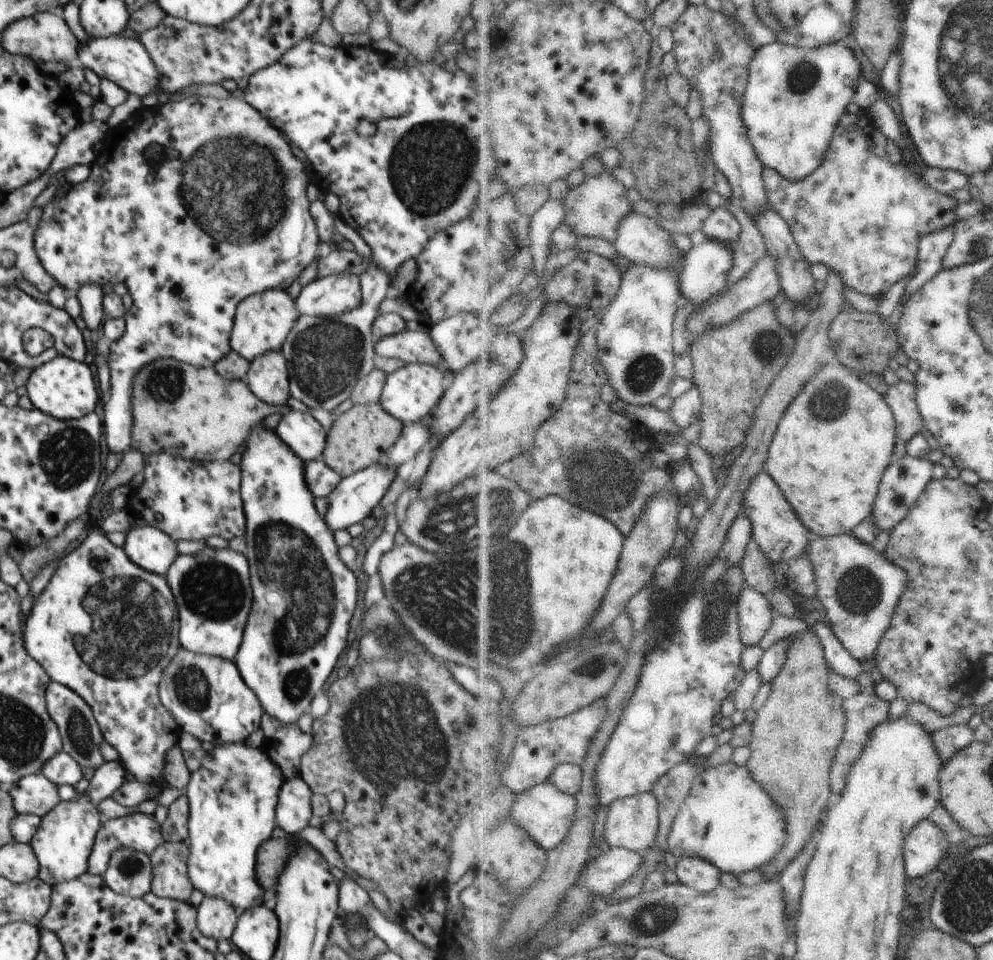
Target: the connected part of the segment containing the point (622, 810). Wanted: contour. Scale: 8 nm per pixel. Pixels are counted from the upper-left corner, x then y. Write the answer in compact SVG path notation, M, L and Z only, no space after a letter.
M654 791L618 800L610 808L604 838L610 848L628 848L645 854L652 849L660 838L661 801Z

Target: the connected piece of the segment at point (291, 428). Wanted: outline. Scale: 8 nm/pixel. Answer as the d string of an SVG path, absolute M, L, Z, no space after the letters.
M291 409L287 415L280 418L274 430L280 440L304 462L318 458L326 448L325 428L312 416L310 409Z

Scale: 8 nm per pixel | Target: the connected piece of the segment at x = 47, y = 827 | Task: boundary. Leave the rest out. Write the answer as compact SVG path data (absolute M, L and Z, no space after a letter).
M84 793L80 798L60 801L44 818L41 818L40 826L34 838L30 840L30 845L39 863L37 877L48 886L76 880L78 876L87 872L88 857L104 821L96 807L97 805L90 802L88 794Z

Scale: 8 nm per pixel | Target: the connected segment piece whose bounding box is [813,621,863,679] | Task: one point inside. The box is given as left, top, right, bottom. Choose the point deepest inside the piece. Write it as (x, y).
(840, 659)

